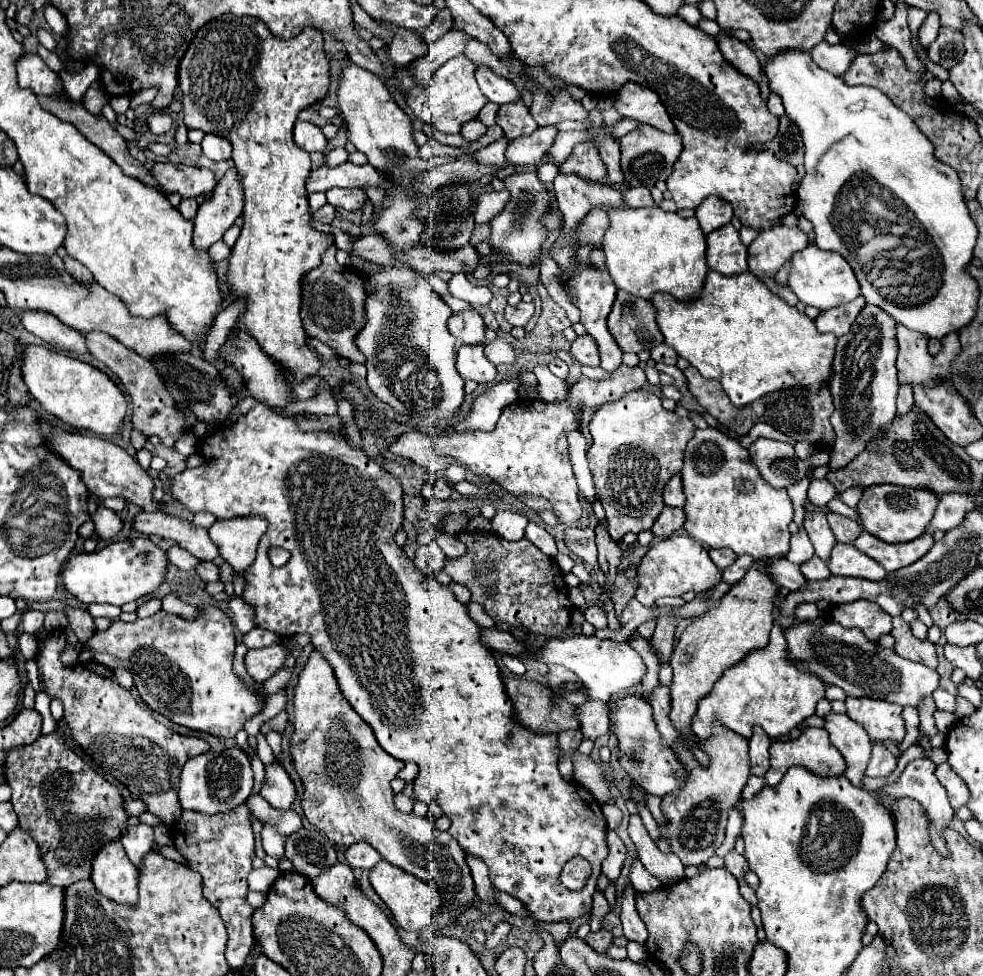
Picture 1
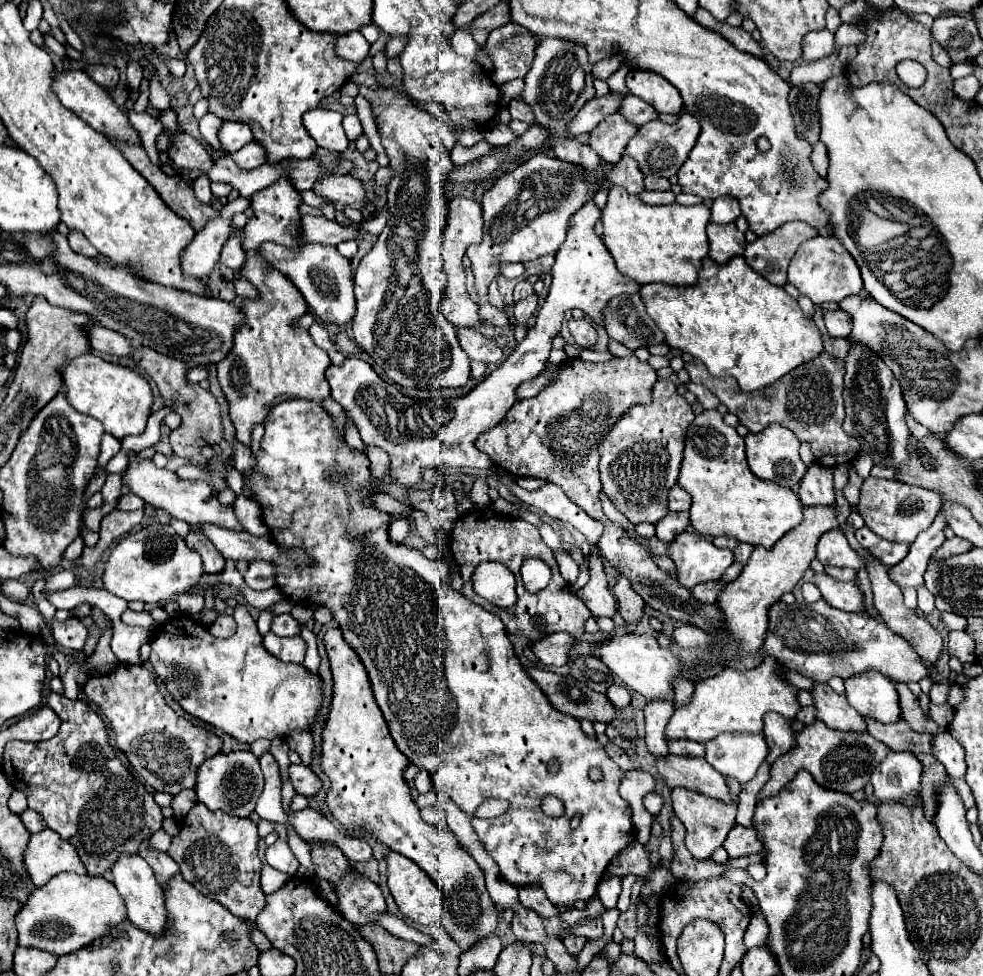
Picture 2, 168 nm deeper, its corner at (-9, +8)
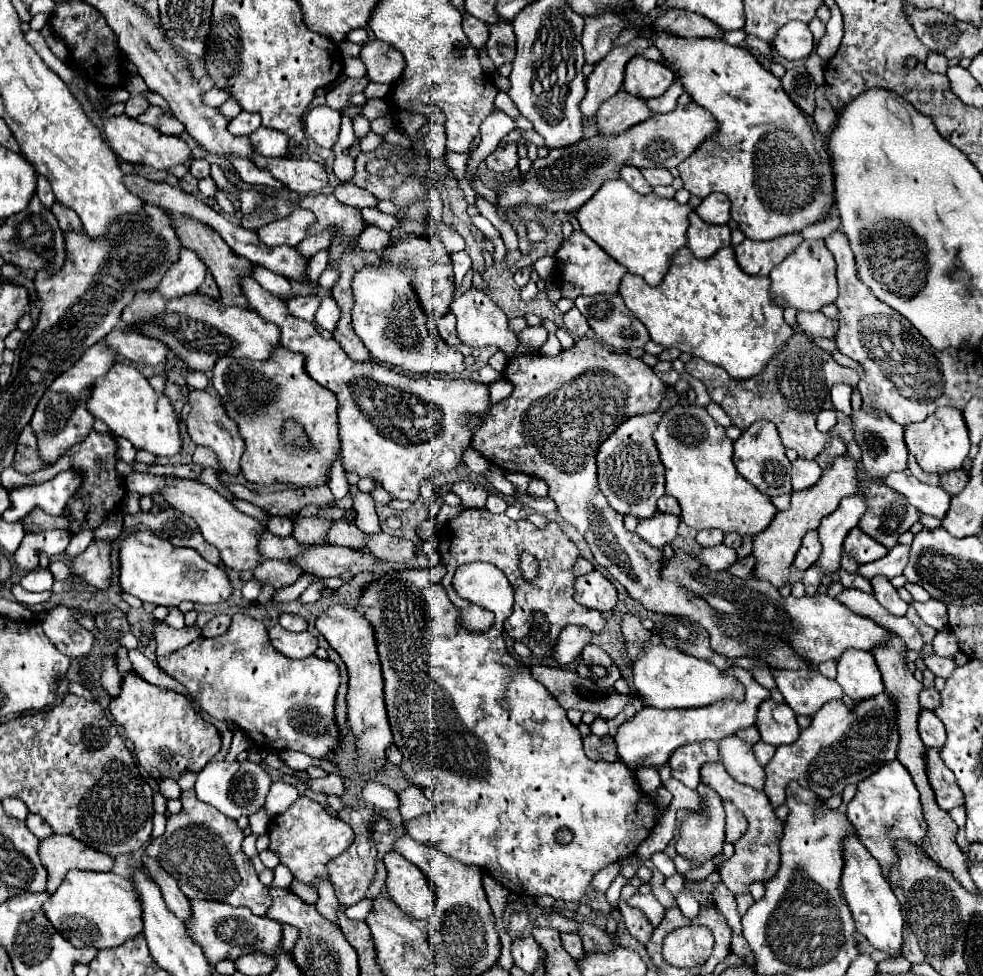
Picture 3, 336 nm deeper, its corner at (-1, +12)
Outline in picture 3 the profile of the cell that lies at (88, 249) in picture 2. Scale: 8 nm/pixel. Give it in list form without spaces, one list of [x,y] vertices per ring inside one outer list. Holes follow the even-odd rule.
[[[58,202],[52,206],[52,214],[56,216],[62,232],[76,232],[76,234],[82,234],[84,228],[82,228],[82,222],[78,218],[78,214],[70,208],[62,208]]]

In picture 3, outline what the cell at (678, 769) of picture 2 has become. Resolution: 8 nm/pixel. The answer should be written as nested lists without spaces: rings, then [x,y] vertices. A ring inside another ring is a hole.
[[[720,762],[702,764],[700,782],[710,786],[722,800],[732,802],[740,812],[744,812],[744,816],[746,816],[746,820],[750,824],[746,836],[742,836],[742,840],[738,840],[738,844],[734,844],[734,848],[736,848],[734,856],[728,862],[724,862],[722,868],[720,868],[720,876],[722,876],[722,880],[724,880],[728,890],[732,890],[734,894],[748,894],[748,886],[752,882],[756,882],[756,880],[764,882],[764,880],[772,878],[774,872],[778,870],[778,864],[780,864],[778,840],[782,838],[784,822],[780,822],[774,816],[774,808],[768,802],[768,796],[764,792],[736,782],[728,772],[724,772]]]

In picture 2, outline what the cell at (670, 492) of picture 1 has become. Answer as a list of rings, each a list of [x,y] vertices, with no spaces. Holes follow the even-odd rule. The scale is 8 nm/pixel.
[[[678,484],[674,488],[670,488],[670,494],[668,494],[668,508],[672,512],[688,512],[690,510],[690,494],[686,494]]]

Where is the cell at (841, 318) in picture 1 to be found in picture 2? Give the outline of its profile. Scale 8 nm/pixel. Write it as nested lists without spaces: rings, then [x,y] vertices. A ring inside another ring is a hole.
[[[822,310],[822,320],[830,336],[842,336],[846,338],[850,334],[850,316],[846,312],[836,310],[836,312],[824,312]]]

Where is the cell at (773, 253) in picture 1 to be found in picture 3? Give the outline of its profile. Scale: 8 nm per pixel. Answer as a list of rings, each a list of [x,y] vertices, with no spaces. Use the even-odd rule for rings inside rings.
[[[786,234],[768,242],[754,242],[754,240],[744,240],[734,248],[736,260],[742,266],[746,274],[758,274],[758,276],[768,276],[770,270],[780,264],[800,242],[802,234]]]

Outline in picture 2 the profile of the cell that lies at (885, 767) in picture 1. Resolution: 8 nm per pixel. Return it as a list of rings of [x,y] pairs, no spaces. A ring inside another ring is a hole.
[[[890,752],[886,760],[872,772],[872,786],[874,786],[874,796],[878,798],[880,804],[884,802],[906,802],[906,806],[912,806],[912,800],[918,800],[918,790],[920,790],[920,774],[922,774],[922,764],[914,758],[910,752]]]

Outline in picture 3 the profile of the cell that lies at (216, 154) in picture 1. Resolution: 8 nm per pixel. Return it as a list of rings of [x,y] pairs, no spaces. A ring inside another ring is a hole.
[[[240,112],[228,124],[228,132],[232,136],[248,136],[256,128],[260,128],[260,120],[258,120],[258,114],[252,114],[252,112]]]

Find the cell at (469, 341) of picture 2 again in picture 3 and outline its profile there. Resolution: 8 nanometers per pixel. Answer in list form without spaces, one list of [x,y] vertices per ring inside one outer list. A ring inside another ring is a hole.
[[[448,312],[446,316],[442,316],[442,318],[436,320],[434,324],[436,324],[436,328],[438,328],[438,334],[446,340],[446,344],[450,344],[450,346],[454,346],[454,348],[462,346],[460,338],[458,338],[458,334],[456,334],[456,318],[452,316],[452,312]]]

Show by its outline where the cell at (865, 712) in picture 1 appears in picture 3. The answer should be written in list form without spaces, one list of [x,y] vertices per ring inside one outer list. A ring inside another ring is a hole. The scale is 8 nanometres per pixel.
[[[854,648],[846,650],[842,654],[842,660],[838,660],[836,682],[856,704],[884,692],[874,656],[870,652],[858,652]]]

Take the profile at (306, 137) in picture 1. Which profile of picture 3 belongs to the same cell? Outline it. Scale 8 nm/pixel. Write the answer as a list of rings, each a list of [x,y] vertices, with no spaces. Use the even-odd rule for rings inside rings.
[[[316,106],[304,116],[304,128],[318,146],[332,148],[340,132],[340,112],[328,106]]]

